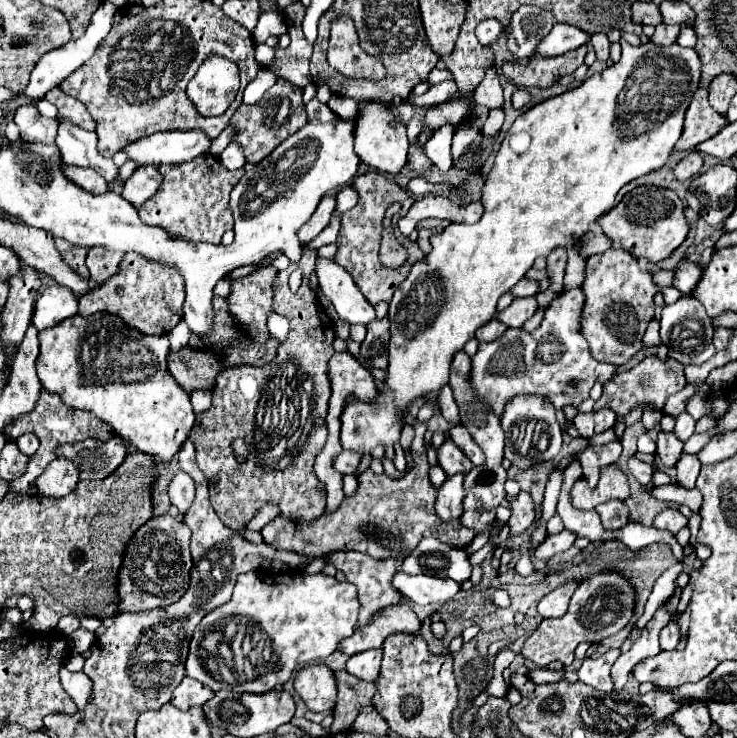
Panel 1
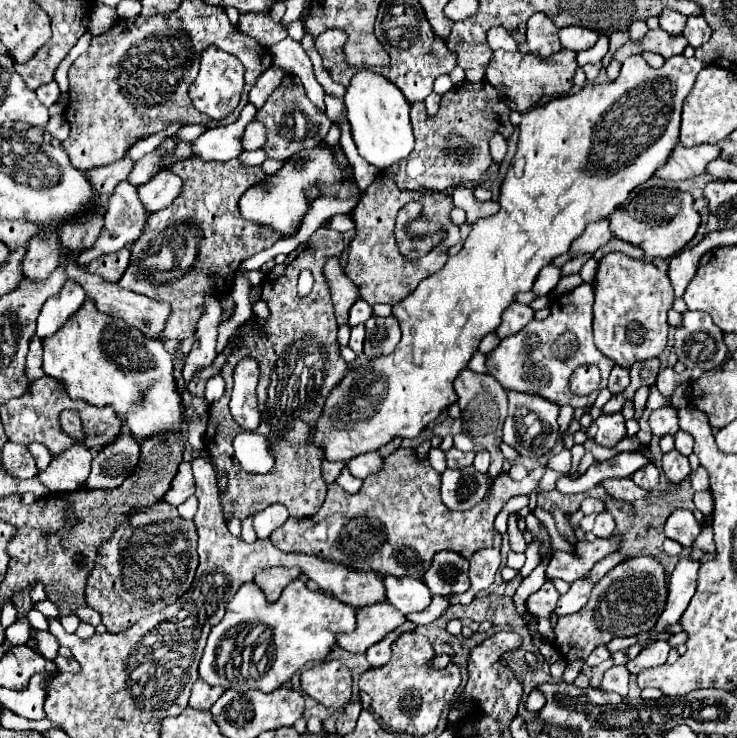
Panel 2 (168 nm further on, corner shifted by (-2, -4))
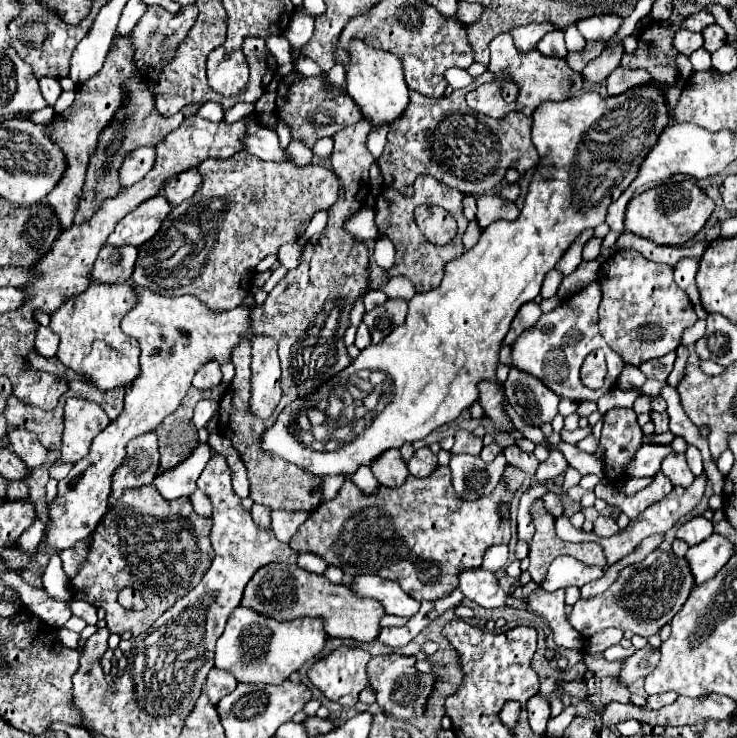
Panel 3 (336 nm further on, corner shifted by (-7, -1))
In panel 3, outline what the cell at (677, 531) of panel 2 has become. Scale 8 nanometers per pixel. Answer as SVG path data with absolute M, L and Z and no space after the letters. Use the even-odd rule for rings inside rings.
M701 515L689 519L687 523L683 523L677 529L677 537L683 539L687 545L697 545L697 543L709 539L711 535L713 535L713 525L709 519L701 517Z

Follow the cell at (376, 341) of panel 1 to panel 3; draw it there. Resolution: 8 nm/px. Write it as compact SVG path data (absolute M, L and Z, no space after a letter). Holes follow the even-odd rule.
M389 299L385 305L365 313L363 321L371 331L373 343L383 341L393 329L403 325L405 315L407 315L407 301L403 299Z

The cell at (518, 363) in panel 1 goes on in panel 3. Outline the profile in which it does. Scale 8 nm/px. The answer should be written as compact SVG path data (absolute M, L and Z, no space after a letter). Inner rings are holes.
M593 281L571 299L561 301L561 305L557 305L551 313L543 313L537 325L521 333L521 337L517 337L517 341L511 345L511 367L523 369L525 373L537 377L545 387L549 387L563 399L597 401L599 397L603 397L609 389L613 389L625 363L613 349L607 347L605 339L597 329L599 301L601 301L601 289L599 289L599 283ZM593 349L605 349L607 369L609 369L603 389L597 389L597 391L587 389L579 379L581 363Z

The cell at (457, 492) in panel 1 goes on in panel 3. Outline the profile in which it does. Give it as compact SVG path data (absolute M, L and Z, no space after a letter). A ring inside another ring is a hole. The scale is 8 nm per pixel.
M499 453L491 463L483 463L481 457L473 455L453 455L449 469L451 469L451 483L457 491L457 497L473 501L477 497L489 495L495 485L499 483L505 471L505 455Z

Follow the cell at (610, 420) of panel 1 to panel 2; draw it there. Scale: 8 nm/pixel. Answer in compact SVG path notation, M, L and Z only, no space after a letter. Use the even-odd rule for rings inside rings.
M602 414L596 424L598 424L598 434L596 434L596 444L614 448L622 438L626 438L626 424L624 416L620 414Z

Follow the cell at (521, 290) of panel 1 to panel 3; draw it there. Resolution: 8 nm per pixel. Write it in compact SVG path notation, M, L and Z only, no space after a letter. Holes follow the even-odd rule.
M587 229L573 245L571 245L571 249L561 257L561 261L555 265L555 269L559 271L559 273L563 273L563 275L571 275L577 267L579 267L579 263L581 263L581 251L583 251L583 245L591 239L591 235L593 235L593 229Z

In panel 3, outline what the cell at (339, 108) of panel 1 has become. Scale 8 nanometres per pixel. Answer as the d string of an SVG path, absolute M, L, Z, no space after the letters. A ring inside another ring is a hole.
M329 137L319 139L319 141L317 141L317 145L313 147L313 153L315 153L317 157L321 157L321 159L329 157L329 155L331 155L331 151L333 151L333 139L329 139Z

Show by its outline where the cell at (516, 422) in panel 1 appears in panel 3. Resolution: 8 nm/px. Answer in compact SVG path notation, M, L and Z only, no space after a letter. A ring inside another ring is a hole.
M519 369L509 371L503 387L511 407L527 425L543 427L545 423L553 423L555 415L559 413L559 397L549 391L539 379Z

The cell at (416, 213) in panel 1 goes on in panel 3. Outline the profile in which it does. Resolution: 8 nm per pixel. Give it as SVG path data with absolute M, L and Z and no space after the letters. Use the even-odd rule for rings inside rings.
M493 193L477 197L477 223L481 225L481 229L491 225L493 221L513 221L515 217L519 217L519 209L515 207L515 203L505 201Z

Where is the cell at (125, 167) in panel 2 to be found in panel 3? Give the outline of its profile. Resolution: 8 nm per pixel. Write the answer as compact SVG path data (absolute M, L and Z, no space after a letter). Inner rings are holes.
M141 147L135 149L133 153L129 153L121 165L121 173L119 173L119 181L121 181L121 189L131 187L133 183L141 181L153 167L155 163L155 147Z

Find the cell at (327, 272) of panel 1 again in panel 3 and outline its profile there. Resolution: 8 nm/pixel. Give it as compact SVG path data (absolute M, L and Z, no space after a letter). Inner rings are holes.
M369 291L369 293L365 295L365 311L371 311L371 309L383 305L385 301L387 301L385 293L381 293L381 291Z

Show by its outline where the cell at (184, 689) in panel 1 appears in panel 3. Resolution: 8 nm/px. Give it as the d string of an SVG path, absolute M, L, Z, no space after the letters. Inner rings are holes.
M213 667L203 685L203 693L209 697L209 701L213 705L217 705L225 695L229 695L235 689L235 685L237 685L237 681L231 673L225 673L225 671Z

